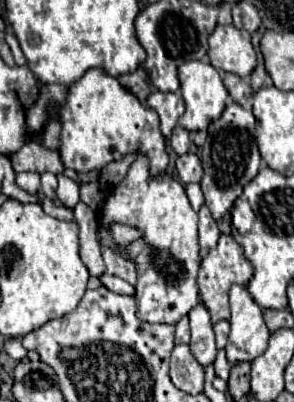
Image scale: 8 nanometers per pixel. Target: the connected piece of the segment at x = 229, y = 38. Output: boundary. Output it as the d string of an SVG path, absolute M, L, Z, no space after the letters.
M215 26L209 36L207 54L217 70L231 72L241 78L249 76L257 66L257 54L251 40L245 38L235 26Z

